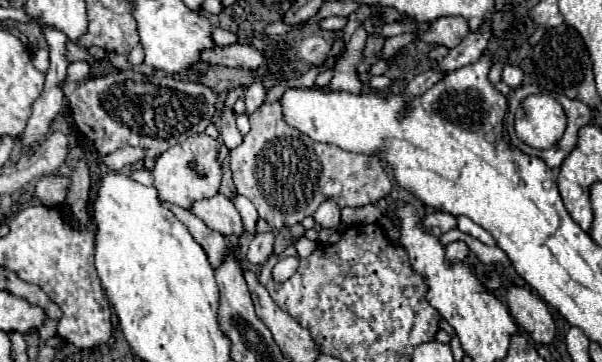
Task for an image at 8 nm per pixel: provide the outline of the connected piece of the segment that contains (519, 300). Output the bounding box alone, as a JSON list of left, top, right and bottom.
[507,286,555,344]

